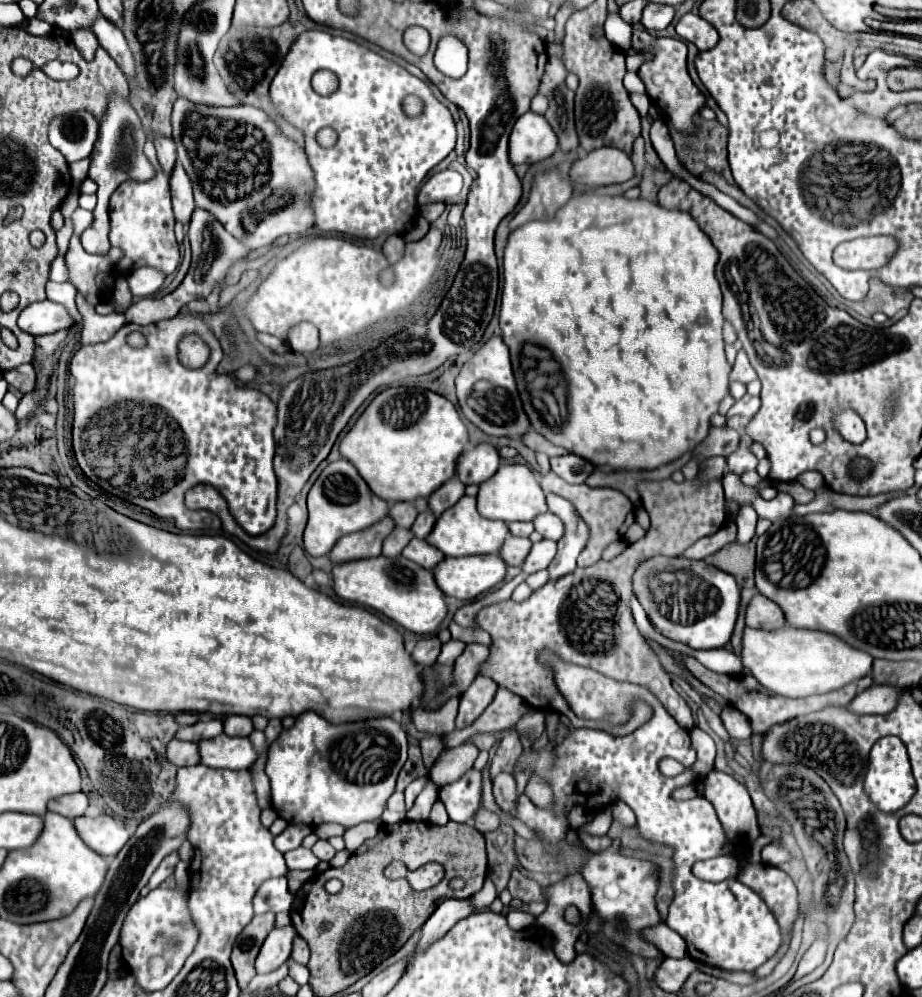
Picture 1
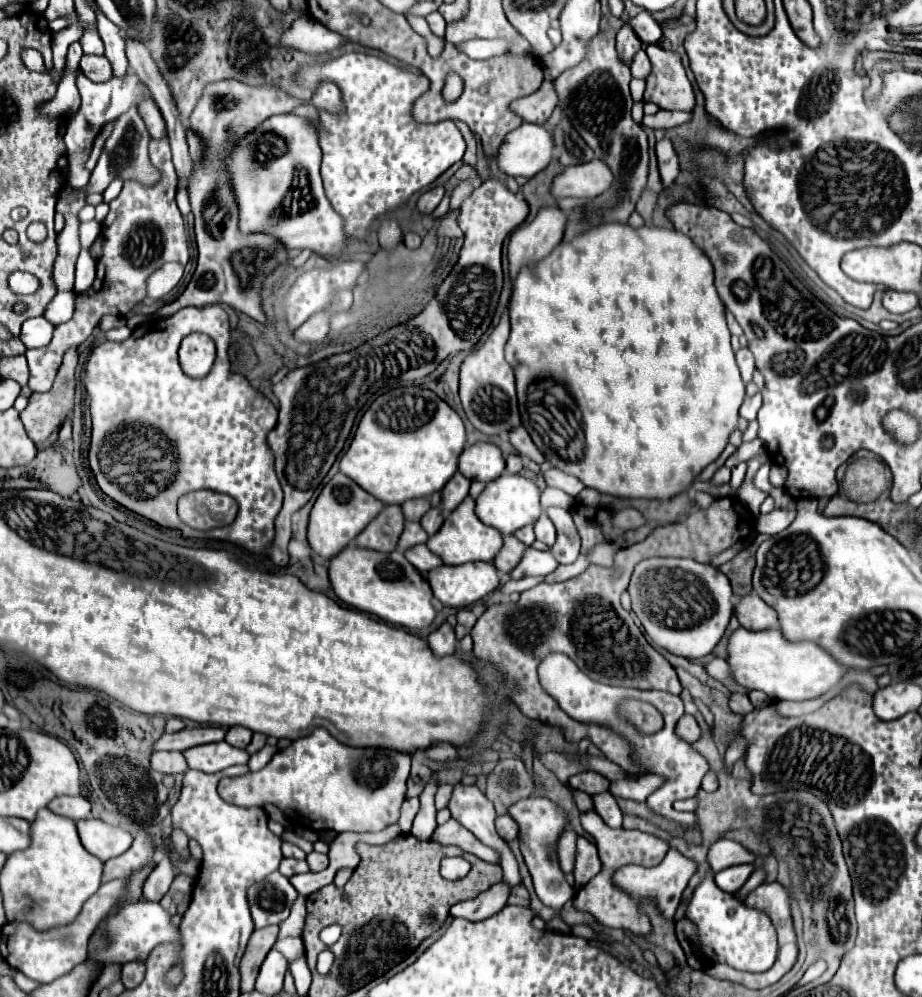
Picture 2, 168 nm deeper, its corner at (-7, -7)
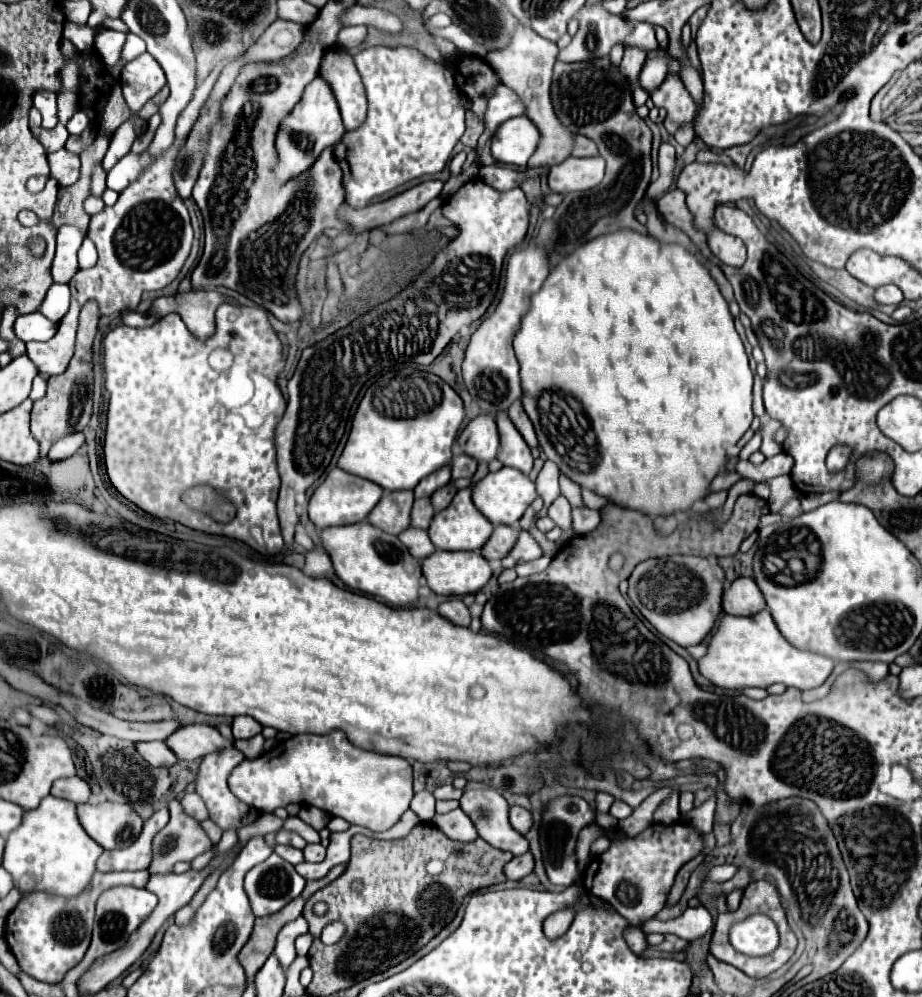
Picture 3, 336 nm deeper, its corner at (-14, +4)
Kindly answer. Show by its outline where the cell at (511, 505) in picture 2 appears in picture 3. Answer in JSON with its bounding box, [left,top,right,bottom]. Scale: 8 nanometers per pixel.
[473,467,537,525]

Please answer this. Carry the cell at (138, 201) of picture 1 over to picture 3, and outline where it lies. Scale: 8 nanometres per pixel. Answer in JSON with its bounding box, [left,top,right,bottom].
[27,59,229,375]

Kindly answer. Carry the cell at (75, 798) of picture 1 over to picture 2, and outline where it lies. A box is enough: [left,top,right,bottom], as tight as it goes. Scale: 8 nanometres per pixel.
[48,796,90,822]

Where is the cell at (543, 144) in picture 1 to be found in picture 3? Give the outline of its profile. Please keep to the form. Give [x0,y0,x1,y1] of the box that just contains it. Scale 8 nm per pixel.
[491,115,539,167]

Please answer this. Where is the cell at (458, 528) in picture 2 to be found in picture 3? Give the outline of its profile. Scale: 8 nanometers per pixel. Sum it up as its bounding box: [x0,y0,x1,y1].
[427,463,493,551]

